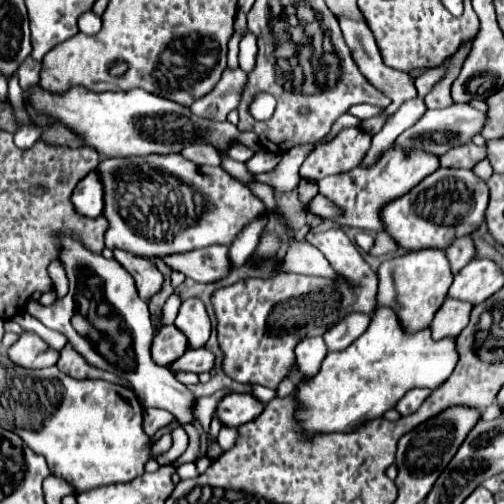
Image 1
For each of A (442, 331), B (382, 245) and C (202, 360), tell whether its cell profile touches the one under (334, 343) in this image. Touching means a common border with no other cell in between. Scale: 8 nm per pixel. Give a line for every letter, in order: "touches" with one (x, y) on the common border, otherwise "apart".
A: apart
B: apart
C: apart

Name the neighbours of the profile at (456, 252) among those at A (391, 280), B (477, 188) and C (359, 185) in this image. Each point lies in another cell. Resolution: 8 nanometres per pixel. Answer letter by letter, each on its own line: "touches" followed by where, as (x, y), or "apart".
A: touches (448, 263)
B: touches (455, 240)
C: apart

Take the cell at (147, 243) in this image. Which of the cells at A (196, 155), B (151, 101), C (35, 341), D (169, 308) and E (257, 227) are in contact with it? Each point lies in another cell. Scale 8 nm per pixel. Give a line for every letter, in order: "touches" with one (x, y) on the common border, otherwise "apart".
A: touches (196, 163)
B: touches (142, 156)
C: apart
D: apart
E: touches (245, 226)

